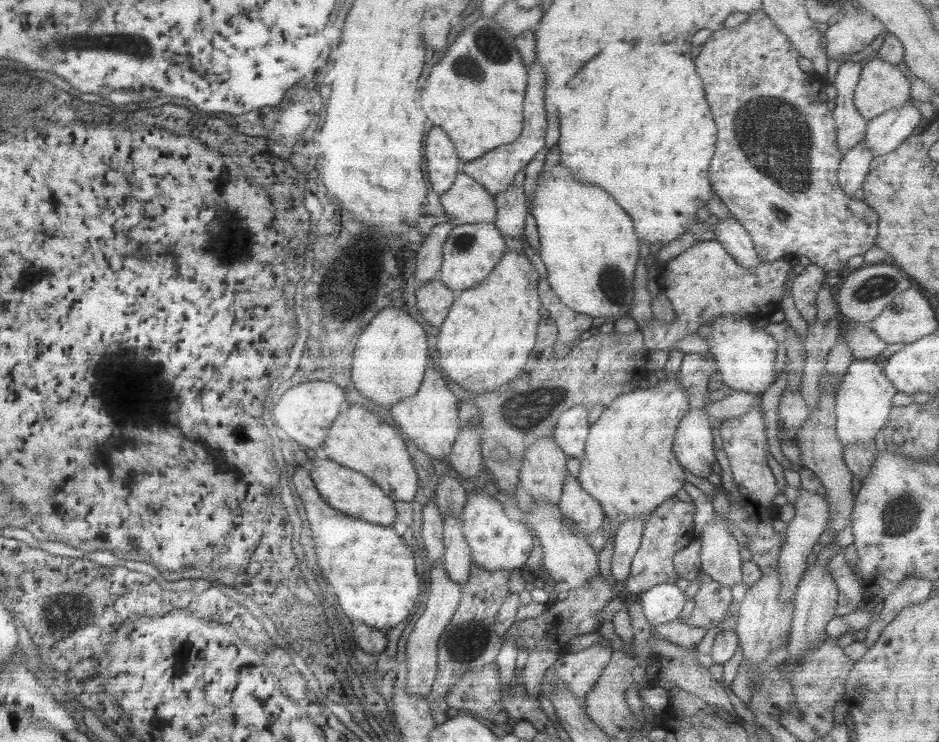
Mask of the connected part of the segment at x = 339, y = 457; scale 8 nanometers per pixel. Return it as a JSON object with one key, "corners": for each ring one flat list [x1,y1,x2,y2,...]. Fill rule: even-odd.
{"corners":[[351,404,333,420,321,448,327,460,360,472,394,501,410,503,414,499,418,478,401,432,395,426,385,424,377,414]]}

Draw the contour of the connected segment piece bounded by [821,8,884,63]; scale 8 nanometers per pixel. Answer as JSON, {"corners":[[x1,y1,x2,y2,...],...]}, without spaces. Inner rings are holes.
{"corners":[[856,8,853,14,845,14,839,22,828,26,821,46,827,57,841,63,845,60,844,54,867,50,871,40,881,32,884,29,879,20,867,11]]}

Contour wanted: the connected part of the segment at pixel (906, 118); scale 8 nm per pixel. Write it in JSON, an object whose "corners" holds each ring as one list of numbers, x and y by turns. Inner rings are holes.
{"corners":[[909,100,866,121,863,141,873,157,885,155,911,134,921,118,917,104]]}

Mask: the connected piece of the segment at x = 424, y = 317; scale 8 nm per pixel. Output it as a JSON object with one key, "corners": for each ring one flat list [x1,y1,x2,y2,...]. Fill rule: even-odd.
{"corners":[[437,277,415,289,416,310,421,320,426,322,426,327,436,332,453,302,455,293,437,280]]}

